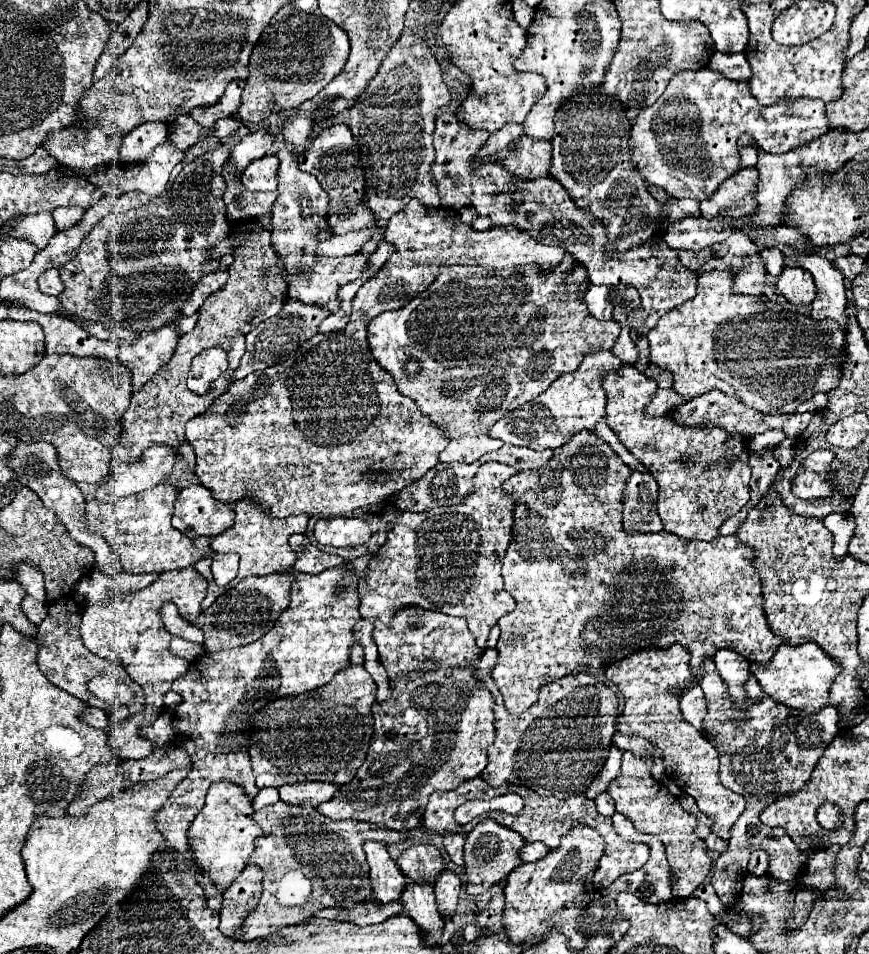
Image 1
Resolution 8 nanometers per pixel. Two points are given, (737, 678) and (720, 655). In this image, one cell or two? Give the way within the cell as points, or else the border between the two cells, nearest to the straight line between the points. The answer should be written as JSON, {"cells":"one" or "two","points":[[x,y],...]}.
{"cells":"one","points":[[723,667]]}

